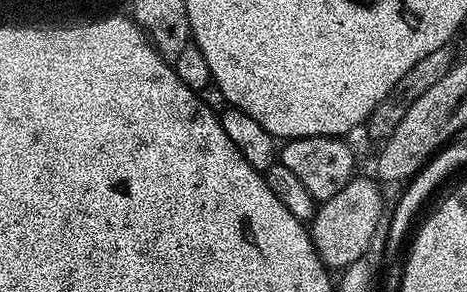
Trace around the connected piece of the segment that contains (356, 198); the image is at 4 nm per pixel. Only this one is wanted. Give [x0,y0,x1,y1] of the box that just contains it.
[308,178,383,268]

